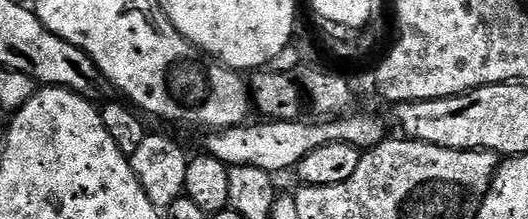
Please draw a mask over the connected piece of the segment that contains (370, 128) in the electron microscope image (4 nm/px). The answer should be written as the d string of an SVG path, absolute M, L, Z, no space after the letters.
M350 113L344 117L333 117L325 121L302 121L288 123L282 119L276 121L246 122L240 127L227 127L224 131L214 131L208 137L204 150L229 167L255 165L270 173L296 168L297 162L311 149L319 149L328 143L346 143L358 149L372 149L387 137L385 123L373 115Z

